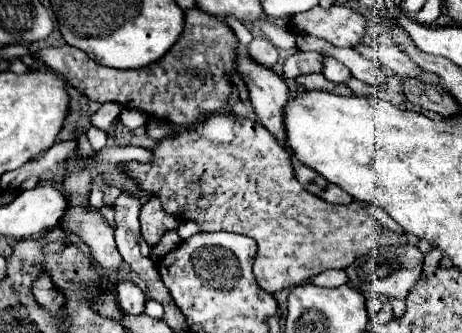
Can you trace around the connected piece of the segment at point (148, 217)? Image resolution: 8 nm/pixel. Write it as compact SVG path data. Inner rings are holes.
M156 196L148 198L148 202L140 210L140 228L142 228L142 236L148 242L148 246L156 246L162 234L176 230L178 224L180 220L166 214L160 206L160 200L156 200Z

